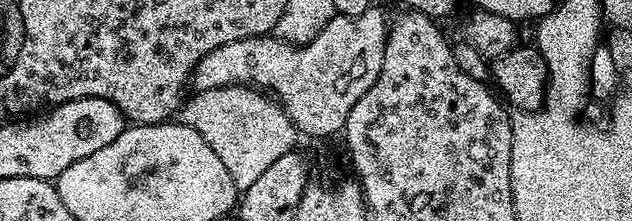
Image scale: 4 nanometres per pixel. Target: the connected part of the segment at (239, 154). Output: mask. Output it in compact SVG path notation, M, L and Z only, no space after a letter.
M227 85L193 92L179 110L178 117L210 143L214 155L222 159L226 171L230 171L230 179L234 179L240 191L255 183L276 160L282 159L282 155L297 148L298 130L280 102L267 92L247 85Z

